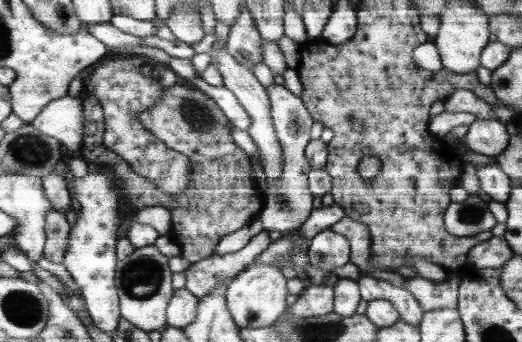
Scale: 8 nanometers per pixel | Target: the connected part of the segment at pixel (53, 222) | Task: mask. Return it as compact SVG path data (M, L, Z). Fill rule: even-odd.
M51 210L46 215L44 257L49 261L63 263L71 228L68 217L61 210Z

